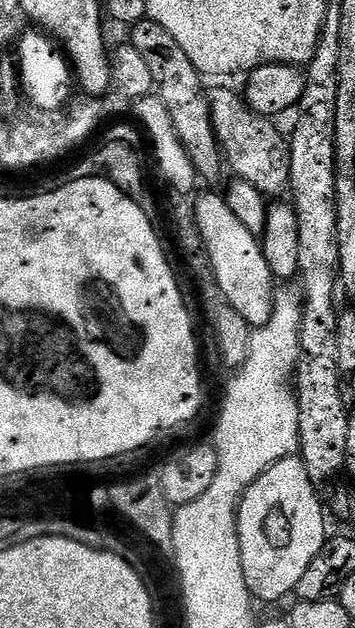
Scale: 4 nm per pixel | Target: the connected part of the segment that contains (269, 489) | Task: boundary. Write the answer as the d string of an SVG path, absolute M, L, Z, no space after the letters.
M299 455L287 456L285 460L279 460L274 466L270 466L258 477L253 484L244 492L244 496L240 499L240 511L236 513L236 529L238 530L238 538L240 539L240 553L242 554L242 570L246 578L246 586L252 591L253 597L257 601L265 600L266 603L272 604L275 600L280 600L283 596L291 597L295 593L298 581L302 578L302 573L306 570L306 566L310 566L310 562L314 562L314 554L318 554L318 550L322 550L326 537L329 535L330 529L324 525L324 508L320 505L320 496L317 485L312 483L310 474L306 474L306 466Z

